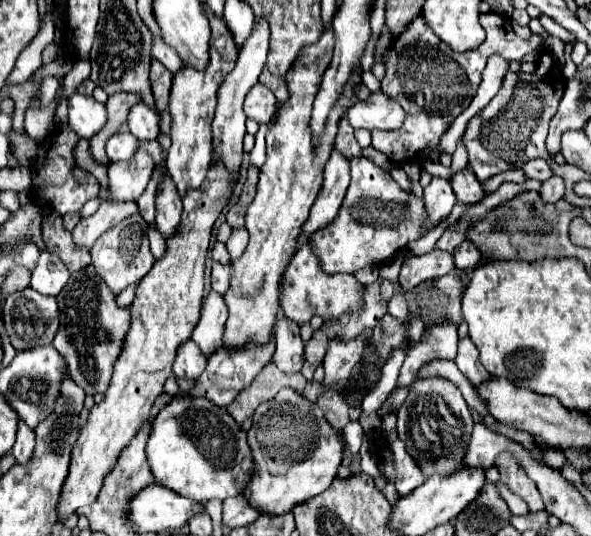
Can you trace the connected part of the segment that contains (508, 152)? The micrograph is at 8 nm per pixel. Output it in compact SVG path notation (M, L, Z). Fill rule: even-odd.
M543 53L541 65L545 65L545 73L517 75L509 71L503 79L503 87L499 89L499 95L495 95L495 99L491 99L491 103L469 121L463 141L469 151L469 167L479 181L487 181L489 177L507 169L519 169L531 159L547 157L545 139L547 139L549 119L557 111L559 99L563 95L565 79L549 53Z

